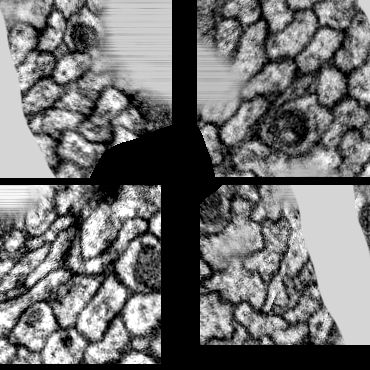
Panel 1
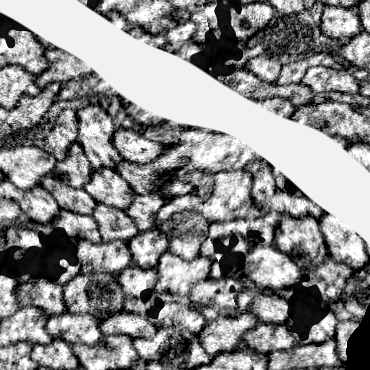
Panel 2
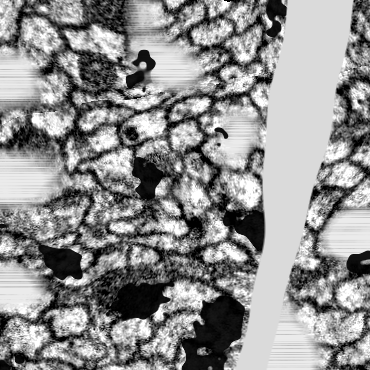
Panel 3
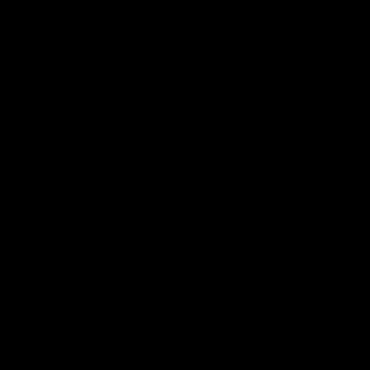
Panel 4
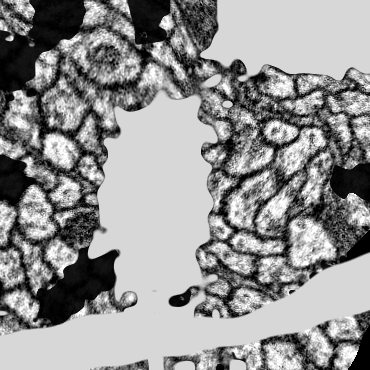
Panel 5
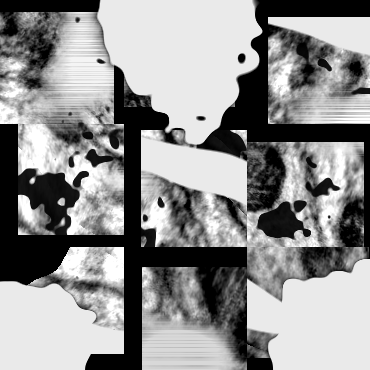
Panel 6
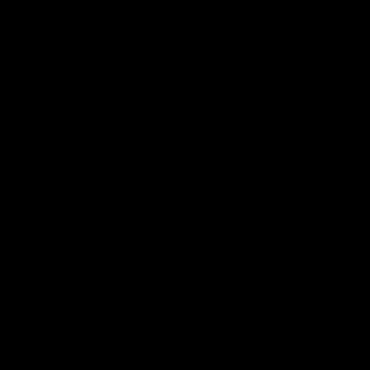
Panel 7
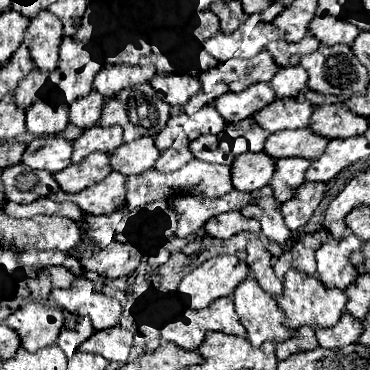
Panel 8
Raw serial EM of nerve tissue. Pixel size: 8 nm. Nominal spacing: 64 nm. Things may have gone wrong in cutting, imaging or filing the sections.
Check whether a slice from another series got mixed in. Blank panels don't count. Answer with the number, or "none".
6

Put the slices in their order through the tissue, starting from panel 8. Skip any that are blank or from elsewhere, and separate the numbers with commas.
8, 1, 3, 2, 5

